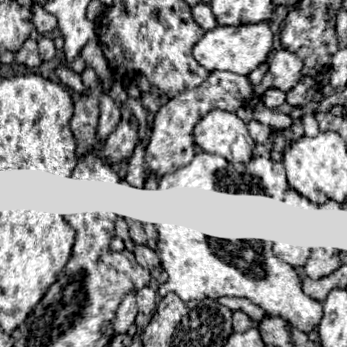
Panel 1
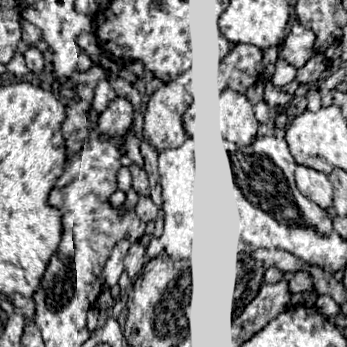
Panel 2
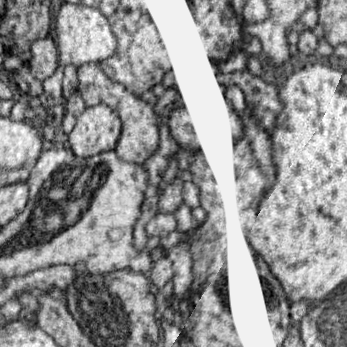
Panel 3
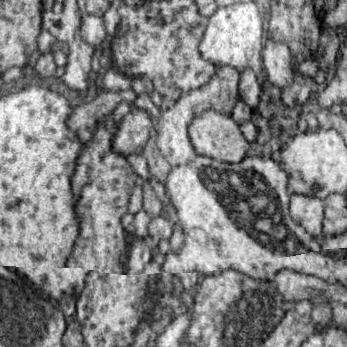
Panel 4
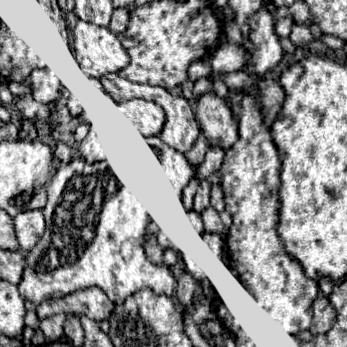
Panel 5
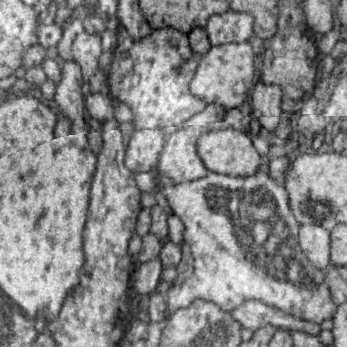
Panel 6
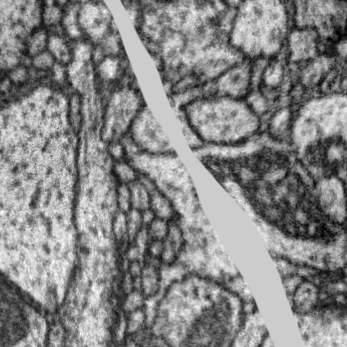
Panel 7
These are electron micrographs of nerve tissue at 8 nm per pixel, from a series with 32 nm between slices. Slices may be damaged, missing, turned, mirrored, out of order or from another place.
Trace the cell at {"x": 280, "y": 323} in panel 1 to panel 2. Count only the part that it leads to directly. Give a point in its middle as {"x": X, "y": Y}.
{"x": 300, "y": 282}

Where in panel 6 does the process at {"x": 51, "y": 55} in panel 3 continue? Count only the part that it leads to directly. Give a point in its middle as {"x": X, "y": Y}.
{"x": 266, "y": 100}

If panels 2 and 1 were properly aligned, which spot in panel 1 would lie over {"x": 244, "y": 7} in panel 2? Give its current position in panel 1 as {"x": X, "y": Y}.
{"x": 220, "y": 43}

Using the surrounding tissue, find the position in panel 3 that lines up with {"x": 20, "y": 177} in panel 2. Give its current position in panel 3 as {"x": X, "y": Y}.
{"x": 297, "y": 173}

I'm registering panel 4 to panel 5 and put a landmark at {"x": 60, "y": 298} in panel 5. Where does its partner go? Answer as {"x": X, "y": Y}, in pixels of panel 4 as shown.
{"x": 329, "y": 285}

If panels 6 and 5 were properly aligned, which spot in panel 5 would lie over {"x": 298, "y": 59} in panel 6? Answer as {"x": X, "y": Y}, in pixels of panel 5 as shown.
{"x": 11, "y": 47}

